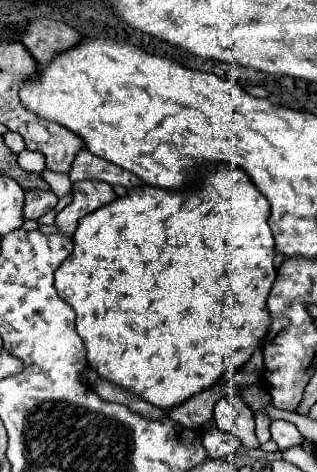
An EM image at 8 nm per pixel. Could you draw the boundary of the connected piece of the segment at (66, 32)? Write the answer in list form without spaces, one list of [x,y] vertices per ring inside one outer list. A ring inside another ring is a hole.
[[[34,19],[22,37],[22,43],[40,67],[46,67],[52,57],[68,51],[70,47],[76,47],[80,41],[82,35],[76,29],[50,19]]]

